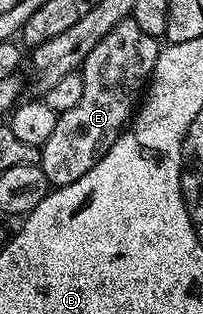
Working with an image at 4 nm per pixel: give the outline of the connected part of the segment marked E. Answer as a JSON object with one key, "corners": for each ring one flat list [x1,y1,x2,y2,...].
{"corners":[[130,18,118,22,93,47,81,67,81,99,73,110,59,113,57,127,39,149,38,165,48,185,55,188,69,186,69,182,77,182,77,178,89,174,89,170,105,158,109,146,113,146,123,129,128,127,148,87,160,51,160,41,145,34,145,30]]}

